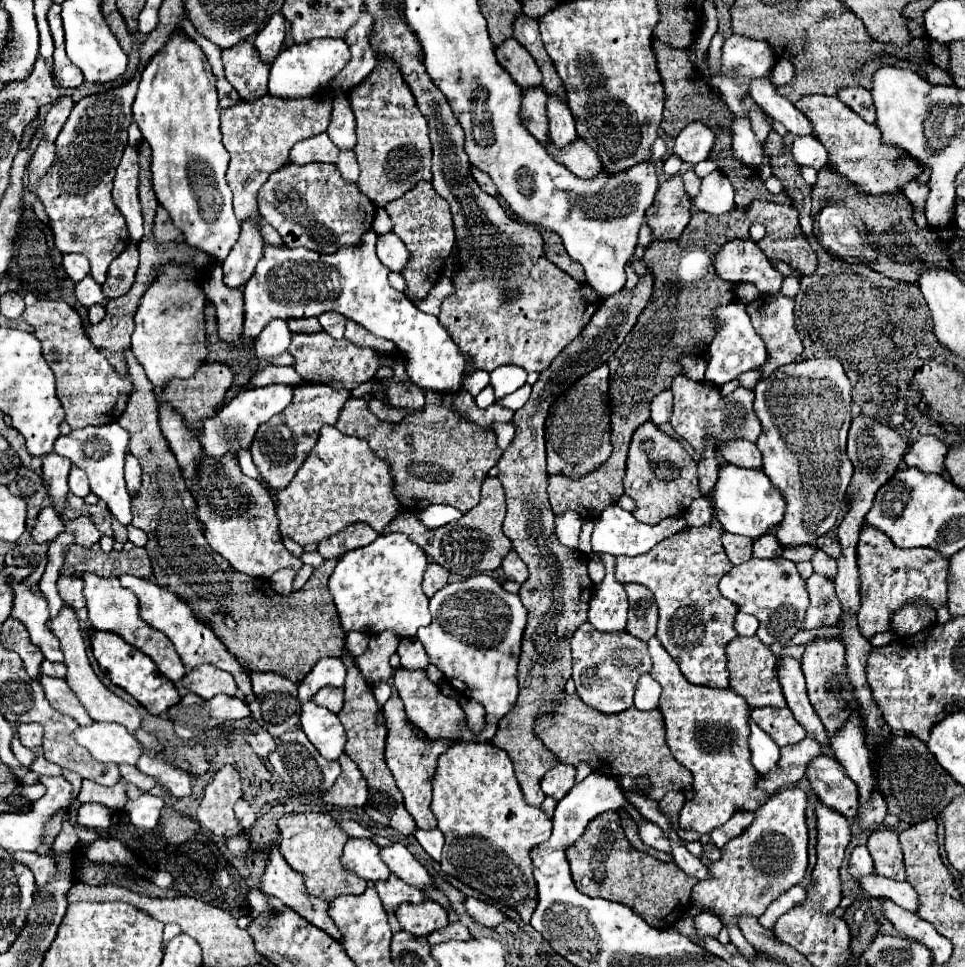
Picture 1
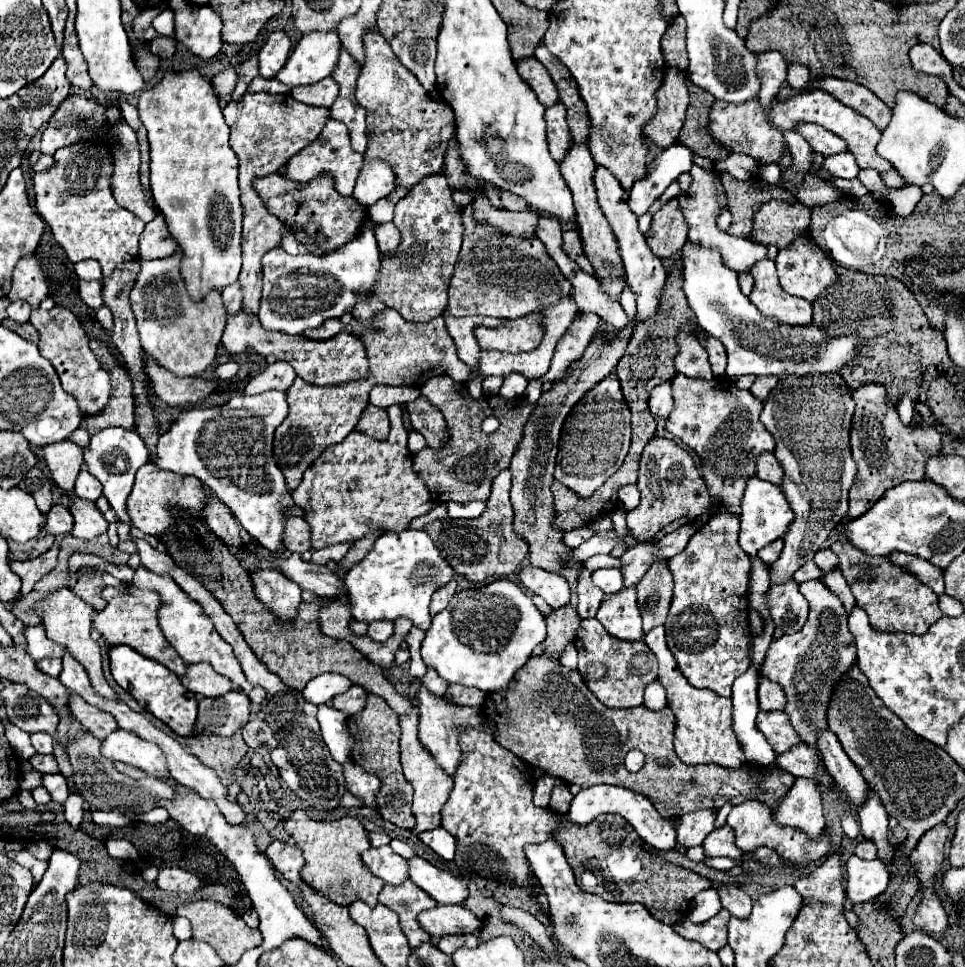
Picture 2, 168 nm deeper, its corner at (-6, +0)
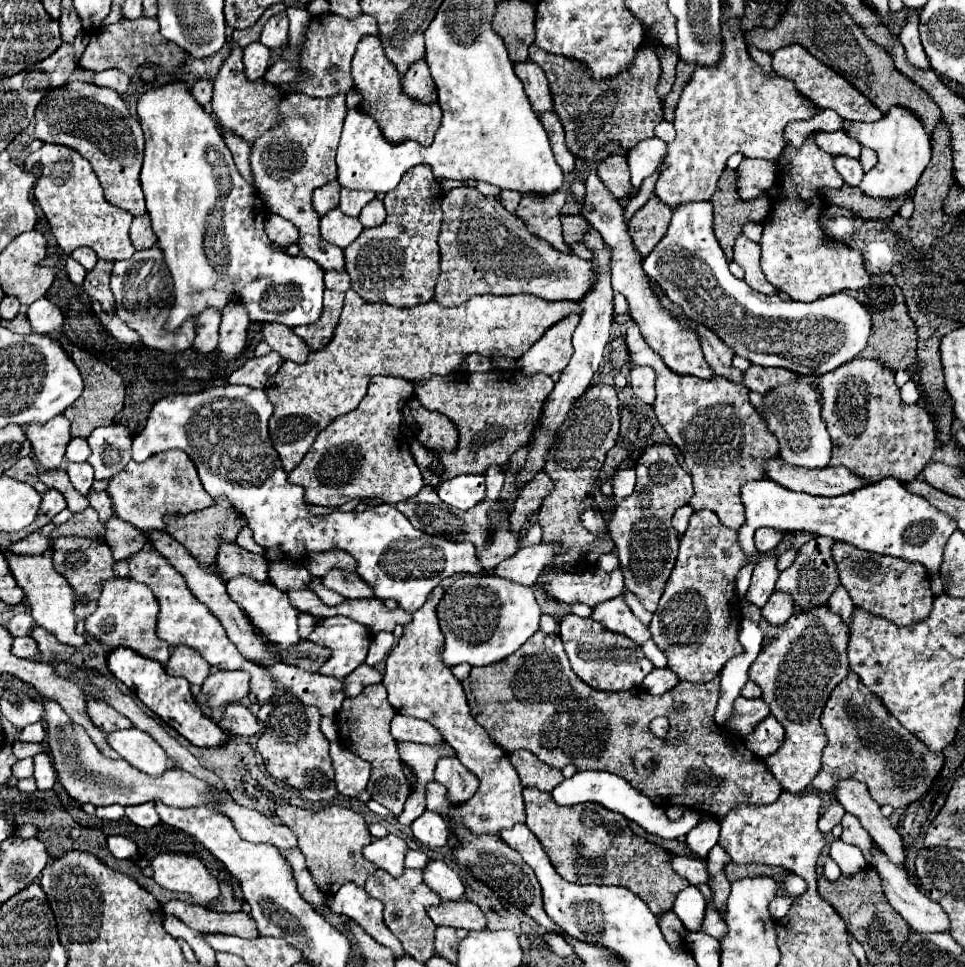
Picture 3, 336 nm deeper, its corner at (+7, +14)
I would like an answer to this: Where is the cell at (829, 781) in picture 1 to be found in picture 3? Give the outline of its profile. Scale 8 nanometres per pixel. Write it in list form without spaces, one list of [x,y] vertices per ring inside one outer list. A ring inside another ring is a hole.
[[[767,716],[763,722],[759,722],[755,732],[745,738],[745,746],[755,756],[767,758],[779,750],[779,746],[783,744],[783,736],[783,726],[773,716]]]

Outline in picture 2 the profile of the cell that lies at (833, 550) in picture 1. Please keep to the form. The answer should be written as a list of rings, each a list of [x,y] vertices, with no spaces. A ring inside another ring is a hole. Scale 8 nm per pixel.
[[[834,542],[830,548],[838,554],[838,570],[850,584],[858,606],[870,616],[872,628],[884,632],[924,634],[942,616],[938,596],[932,592],[932,588],[922,584],[914,574],[892,564],[888,558],[864,558],[860,550],[848,546],[846,542]]]

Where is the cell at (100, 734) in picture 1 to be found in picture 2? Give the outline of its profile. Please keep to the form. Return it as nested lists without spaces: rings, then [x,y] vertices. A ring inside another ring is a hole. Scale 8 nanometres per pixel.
[[[126,730],[112,732],[102,742],[102,754],[112,762],[132,764],[160,780],[168,776],[164,752],[156,744],[142,742],[142,738],[136,738],[136,734],[128,734]]]

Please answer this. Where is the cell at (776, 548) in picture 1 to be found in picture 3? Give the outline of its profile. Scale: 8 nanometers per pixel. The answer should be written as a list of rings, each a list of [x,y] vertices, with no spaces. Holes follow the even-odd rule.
[[[759,528],[755,532],[755,546],[759,552],[769,552],[781,542],[781,538],[783,538],[783,534],[775,532],[773,528]]]

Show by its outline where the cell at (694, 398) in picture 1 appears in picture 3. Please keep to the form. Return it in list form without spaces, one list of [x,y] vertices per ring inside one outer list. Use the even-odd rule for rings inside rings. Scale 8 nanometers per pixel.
[[[617,314],[615,320],[627,328],[627,346],[631,362],[647,364],[657,372],[657,398],[653,412],[667,436],[681,450],[687,470],[693,478],[695,494],[691,508],[713,510],[727,528],[739,528],[743,524],[743,504],[739,500],[739,488],[749,480],[765,478],[763,462],[777,456],[779,444],[767,430],[767,424],[749,402],[749,390],[743,384],[735,384],[717,376],[715,380],[699,380],[695,376],[675,376],[671,368],[647,348],[639,326],[631,316]]]

